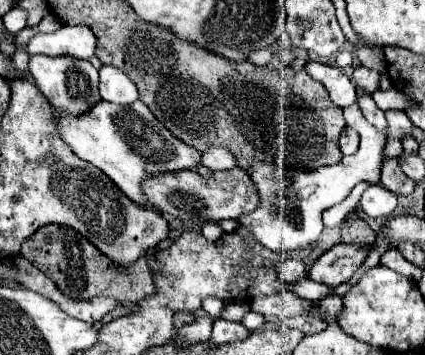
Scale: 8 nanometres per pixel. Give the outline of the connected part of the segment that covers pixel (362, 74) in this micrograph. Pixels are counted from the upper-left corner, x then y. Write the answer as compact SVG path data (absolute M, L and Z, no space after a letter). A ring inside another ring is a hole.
M365 66L355 68L353 80L355 80L355 84L359 84L361 88L365 88L365 84L367 84L369 88L373 88L373 90L379 88L379 74L375 74L375 70L369 70L369 68L365 68Z

